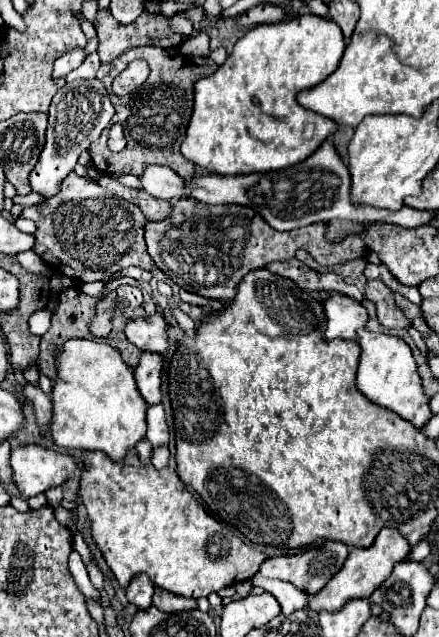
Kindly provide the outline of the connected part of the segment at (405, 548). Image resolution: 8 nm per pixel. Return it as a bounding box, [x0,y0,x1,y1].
[310,528,410,612]

